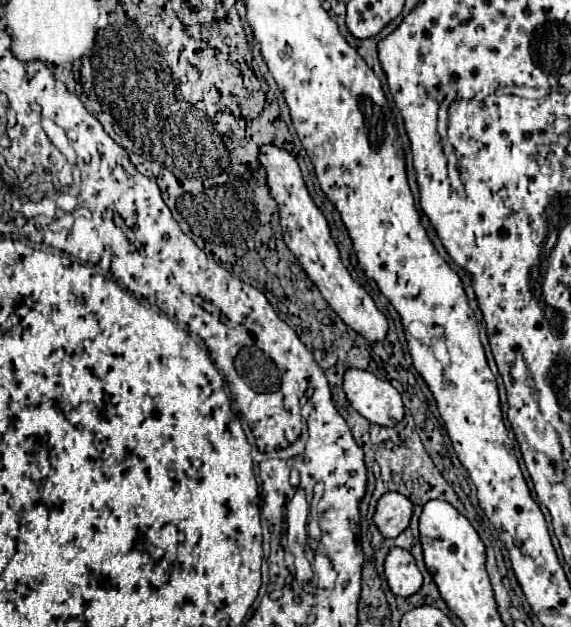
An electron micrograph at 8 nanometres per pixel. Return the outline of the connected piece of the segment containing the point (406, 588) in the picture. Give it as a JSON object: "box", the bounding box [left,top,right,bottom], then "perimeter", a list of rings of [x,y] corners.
{"box":[385,546,423,598],"perimeter":[[[397,546],[391,548],[385,560],[385,574],[387,574],[389,588],[403,598],[417,594],[423,586],[423,576],[415,564],[415,558],[411,556],[409,550]]]}

